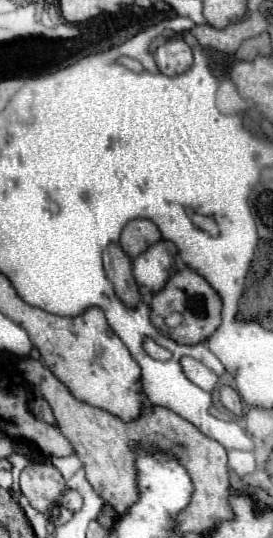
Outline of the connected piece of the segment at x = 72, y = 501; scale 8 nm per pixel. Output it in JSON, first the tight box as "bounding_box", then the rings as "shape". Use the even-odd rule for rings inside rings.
{"bounding_box":[60,491,82,511],"shape":[[[66,491],[60,499],[60,505],[70,509],[70,511],[78,511],[82,507],[82,497],[76,491]]]}

